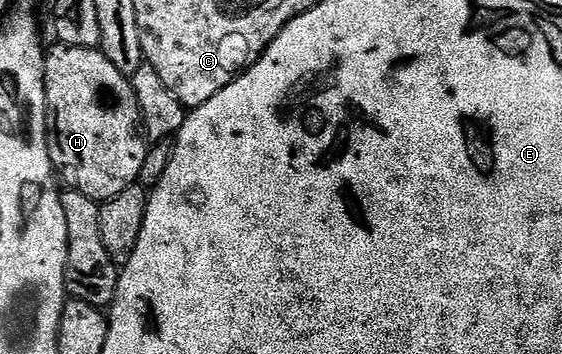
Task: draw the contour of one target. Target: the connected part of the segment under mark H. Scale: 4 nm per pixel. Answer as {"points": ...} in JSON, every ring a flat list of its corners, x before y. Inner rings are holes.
{"points":[[54,44,45,51,46,71,46,139,50,149,50,159,55,171,66,181,65,185,78,190,96,203,103,203,112,196,120,196,124,188,138,182,144,167,148,142,140,125,142,117,136,104,136,92,130,78,112,65,112,60,102,54,101,49,76,48]]}

